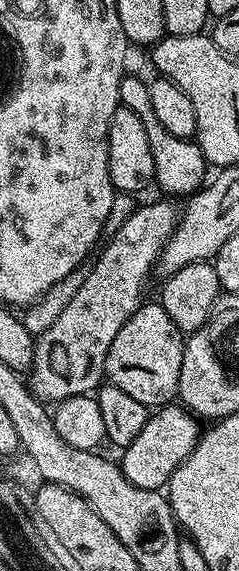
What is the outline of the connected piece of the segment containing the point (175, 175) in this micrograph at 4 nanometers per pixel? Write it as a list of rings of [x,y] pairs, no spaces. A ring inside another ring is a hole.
[[[127,74],[120,82],[121,107],[130,108],[144,122],[144,130],[148,133],[148,146],[152,146],[152,158],[154,159],[154,184],[162,187],[167,197],[189,197],[203,187],[207,179],[208,165],[200,146],[193,139],[185,140],[176,138],[160,126],[156,114],[152,114],[152,98],[150,97],[150,85],[138,76]],[[206,176],[206,177],[205,177]],[[203,179],[203,180],[202,180]]]

